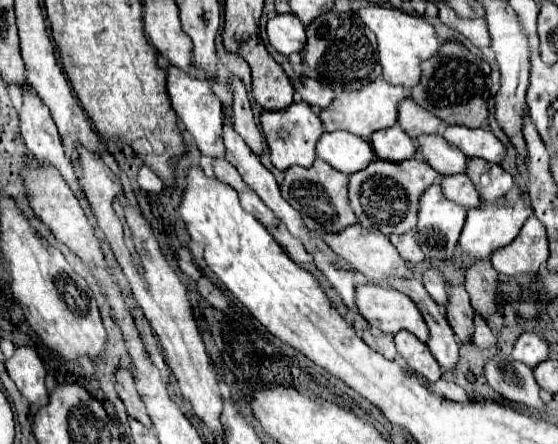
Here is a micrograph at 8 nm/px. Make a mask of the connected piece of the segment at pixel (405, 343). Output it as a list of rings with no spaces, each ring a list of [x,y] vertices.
[[[399,331],[395,335],[395,345],[397,345],[399,355],[409,365],[409,369],[413,369],[417,375],[425,377],[429,383],[439,381],[439,377],[443,373],[441,367],[437,365],[437,361],[429,353],[429,347],[425,343],[421,343],[417,337],[413,337],[413,333]]]

